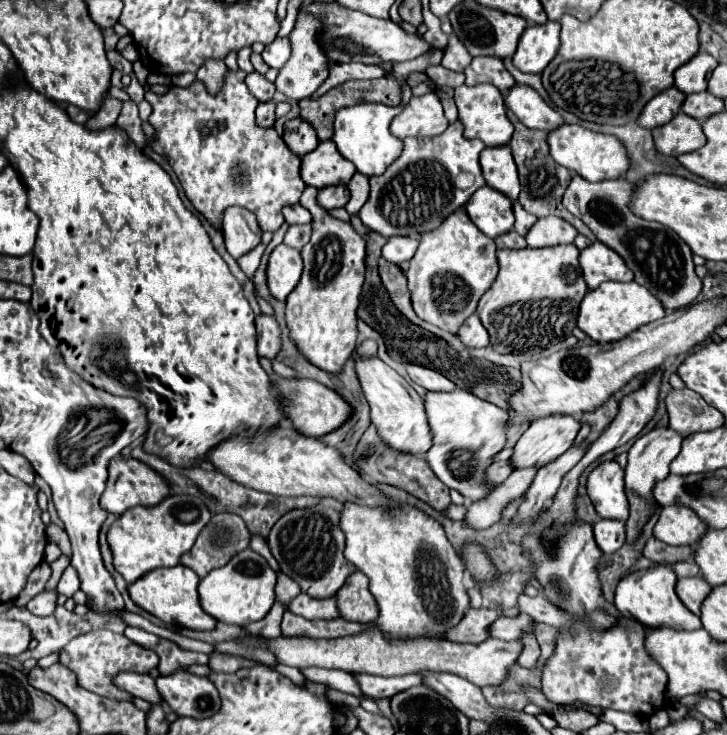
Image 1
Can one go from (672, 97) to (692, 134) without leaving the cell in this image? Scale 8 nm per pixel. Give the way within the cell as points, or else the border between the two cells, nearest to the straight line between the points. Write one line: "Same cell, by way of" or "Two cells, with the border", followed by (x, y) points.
Two cells, with the border (651, 131), (654, 128), (667, 124), (681, 111)

